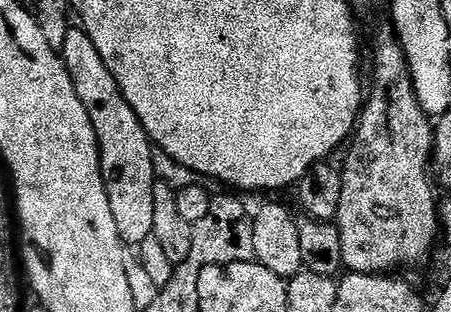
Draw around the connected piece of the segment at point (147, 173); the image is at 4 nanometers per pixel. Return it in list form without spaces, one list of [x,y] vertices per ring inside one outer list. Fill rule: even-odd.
[[[68,27],[66,36],[61,40],[61,55],[99,138],[103,178],[107,181],[109,202],[113,206],[113,216],[117,218],[117,228],[123,243],[127,246],[143,246],[152,239],[156,223],[156,153],[153,151],[151,137],[144,130],[142,121],[127,101],[97,46],[82,27]]]

